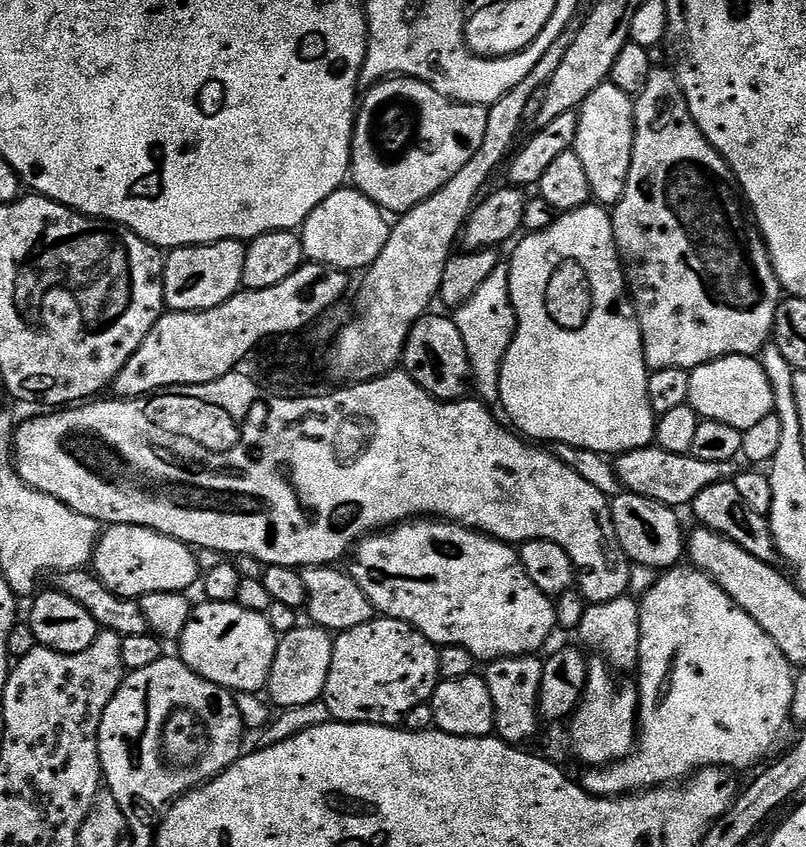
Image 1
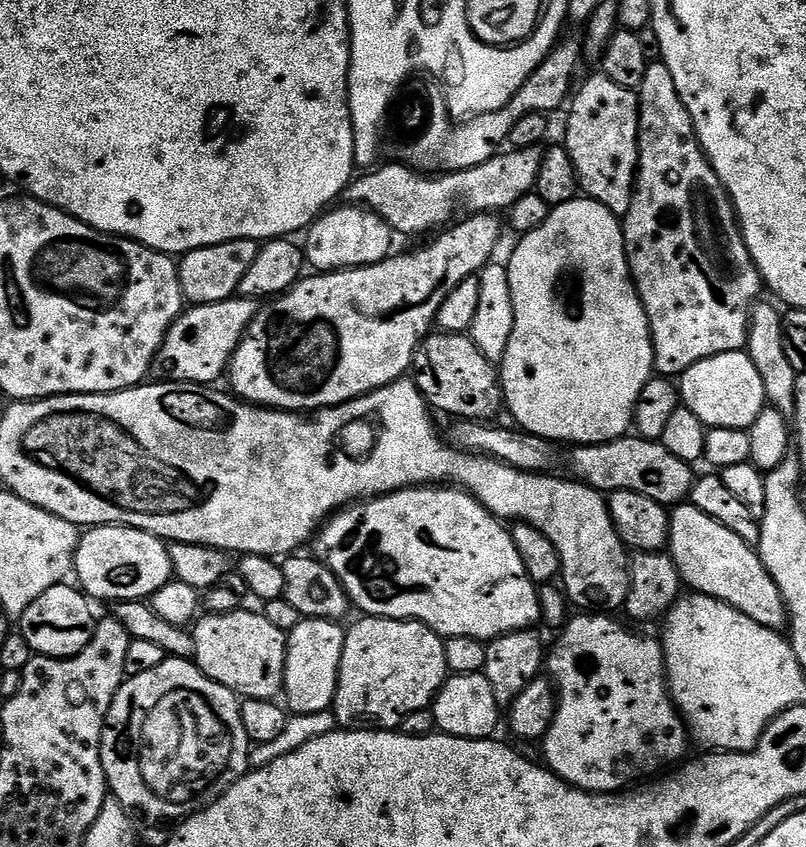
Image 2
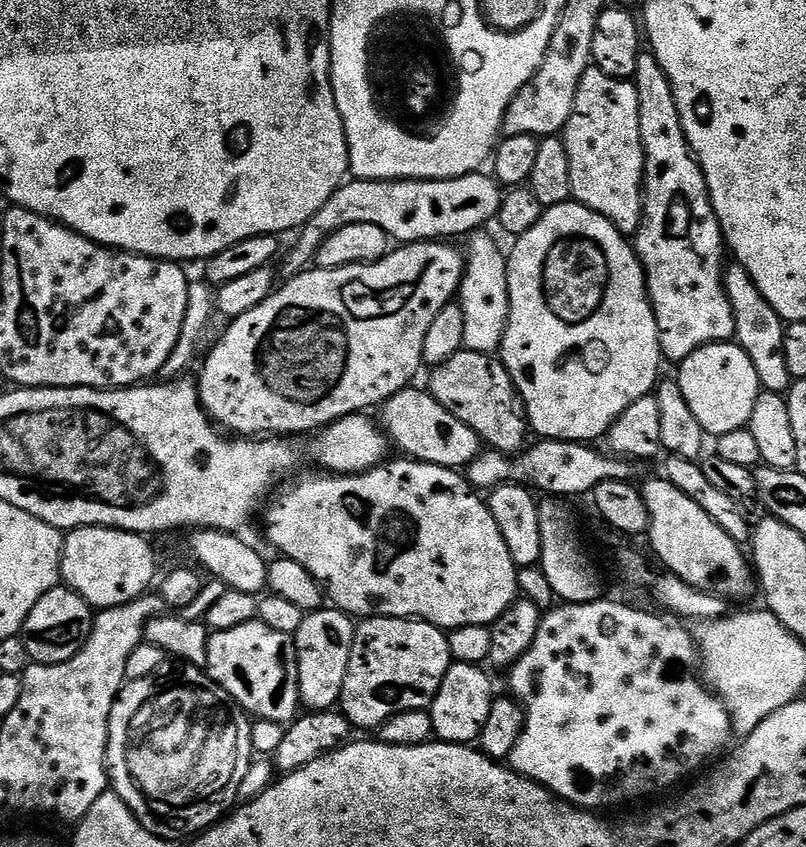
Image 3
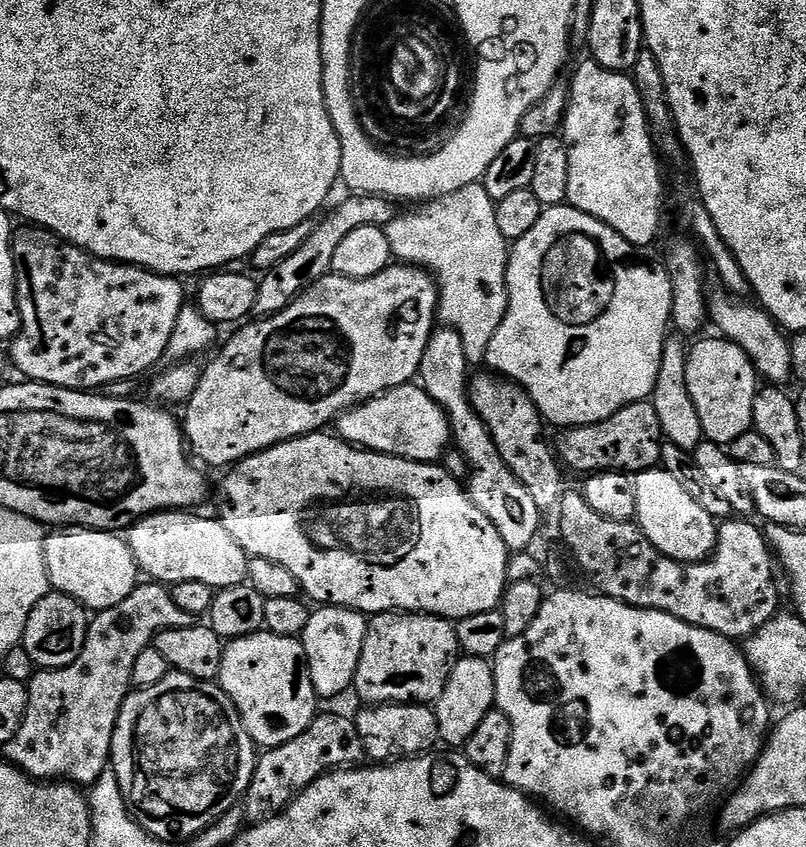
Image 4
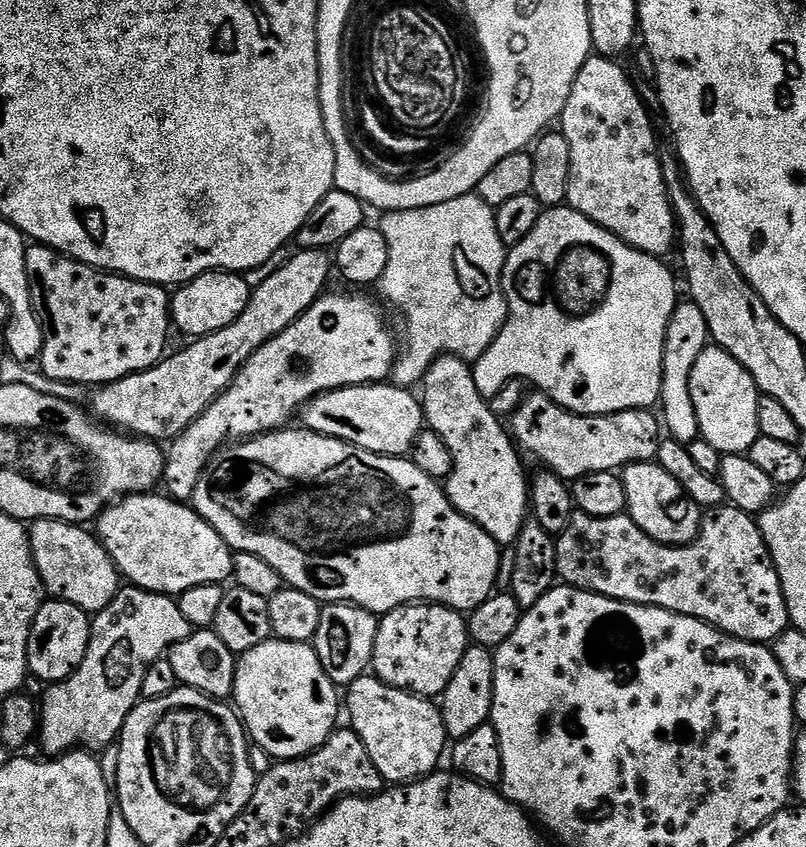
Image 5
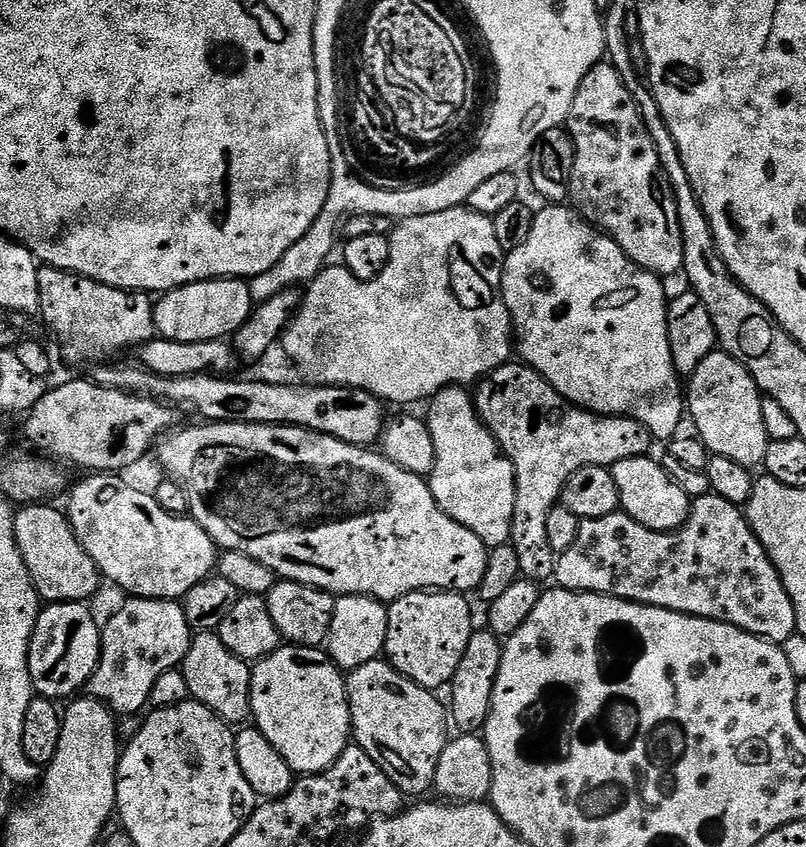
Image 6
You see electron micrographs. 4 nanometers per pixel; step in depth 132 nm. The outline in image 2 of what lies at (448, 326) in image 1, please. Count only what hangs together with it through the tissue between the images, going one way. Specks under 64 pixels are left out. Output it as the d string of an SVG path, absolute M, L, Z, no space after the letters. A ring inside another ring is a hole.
M433 331L418 346L411 371L416 372L414 383L425 401L437 413L440 411L452 416L448 418L488 422L499 408L501 411L502 393L497 365L478 350L471 335Z

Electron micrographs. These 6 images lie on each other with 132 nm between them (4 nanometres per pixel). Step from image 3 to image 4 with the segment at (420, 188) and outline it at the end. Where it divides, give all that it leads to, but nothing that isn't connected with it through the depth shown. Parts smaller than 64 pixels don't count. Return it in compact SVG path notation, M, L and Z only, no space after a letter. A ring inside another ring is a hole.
M352 194L347 198L349 200L342 201L321 224L317 223L313 227L310 238L306 238L306 242L302 242L302 246L298 246L298 250L294 250L294 254L290 254L290 258L278 262L278 266L274 266L259 277L254 302L254 313L257 317L273 316L286 310L290 301L295 300L310 285L316 284L321 278L329 275L332 272L334 250L338 250L338 242L342 242L342 238L346 238L346 234L358 230L358 226L367 224L386 226L398 216L397 205L387 196Z

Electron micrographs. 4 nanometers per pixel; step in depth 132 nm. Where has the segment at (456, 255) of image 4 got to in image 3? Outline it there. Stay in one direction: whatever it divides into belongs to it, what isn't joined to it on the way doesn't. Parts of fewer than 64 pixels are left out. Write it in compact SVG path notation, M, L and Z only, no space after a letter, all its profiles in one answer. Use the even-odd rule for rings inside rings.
M477 231L467 241L464 281L460 284L458 303L466 318L464 348L470 352L496 354L508 325L508 258L505 249L500 249L486 233Z

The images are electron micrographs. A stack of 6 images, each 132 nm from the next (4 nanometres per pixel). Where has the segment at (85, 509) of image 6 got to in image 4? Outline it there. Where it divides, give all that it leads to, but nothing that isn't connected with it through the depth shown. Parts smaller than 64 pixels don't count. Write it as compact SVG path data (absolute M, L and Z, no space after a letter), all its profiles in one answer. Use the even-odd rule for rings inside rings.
M188 510L156 512L137 520L127 529L126 539L136 559L136 567L149 581L171 586L178 582L206 582L214 589L229 588L248 579L247 552L234 542L231 534L220 525L219 519L207 520L192 516Z

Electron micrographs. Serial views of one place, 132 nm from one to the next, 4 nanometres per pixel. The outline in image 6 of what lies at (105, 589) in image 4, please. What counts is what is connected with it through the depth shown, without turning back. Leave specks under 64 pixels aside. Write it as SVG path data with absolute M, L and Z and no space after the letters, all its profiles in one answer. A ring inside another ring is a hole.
M33 502L21 507L15 513L16 522L16 545L26 562L26 570L36 587L36 593L40 595L41 601L53 604L67 604L69 602L88 602L91 596L99 590L102 585L100 571L96 568L95 562L82 550L78 538L74 534L72 525L69 524L67 515L56 508L47 508L47 503Z

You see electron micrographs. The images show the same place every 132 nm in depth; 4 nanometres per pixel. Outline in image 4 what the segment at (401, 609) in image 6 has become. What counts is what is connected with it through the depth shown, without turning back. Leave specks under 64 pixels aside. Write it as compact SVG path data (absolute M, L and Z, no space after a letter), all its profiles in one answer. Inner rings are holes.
M382 612L368 620L362 658L358 658L354 692L368 706L377 704L435 705L446 690L452 666L461 655L455 623L442 616Z

